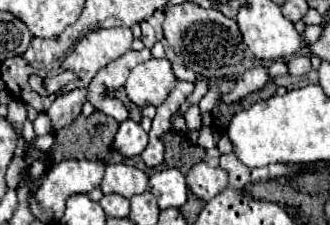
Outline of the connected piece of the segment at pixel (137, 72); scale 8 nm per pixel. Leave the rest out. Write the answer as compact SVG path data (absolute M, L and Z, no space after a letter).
M148 59L140 65L136 65L130 71L126 93L130 101L134 101L138 107L146 105L162 105L168 97L168 93L174 89L176 75L172 71L170 61L164 59Z

